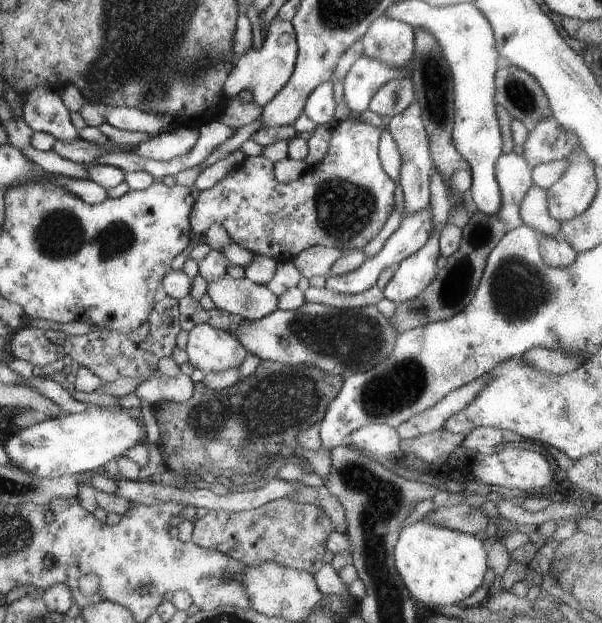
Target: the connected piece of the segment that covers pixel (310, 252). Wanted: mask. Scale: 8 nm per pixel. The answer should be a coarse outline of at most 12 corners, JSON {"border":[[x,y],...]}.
{"border":[[316,245],[304,248],[292,261],[302,277],[324,277],[343,253]]}

